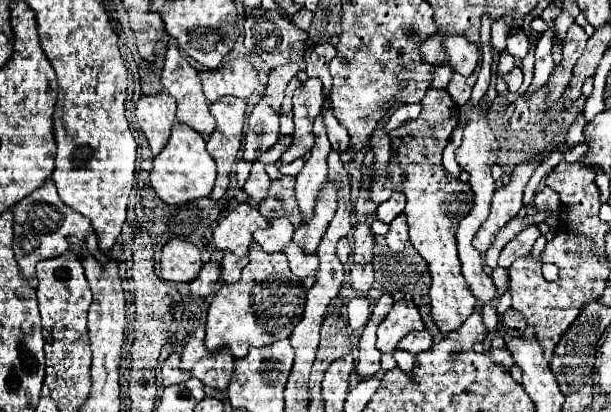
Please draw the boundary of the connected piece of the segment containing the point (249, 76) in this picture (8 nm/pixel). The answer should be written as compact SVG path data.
M232 59L220 69L202 71L200 81L208 103L214 103L224 95L248 99L258 87L258 73L254 67L246 65L246 61Z

